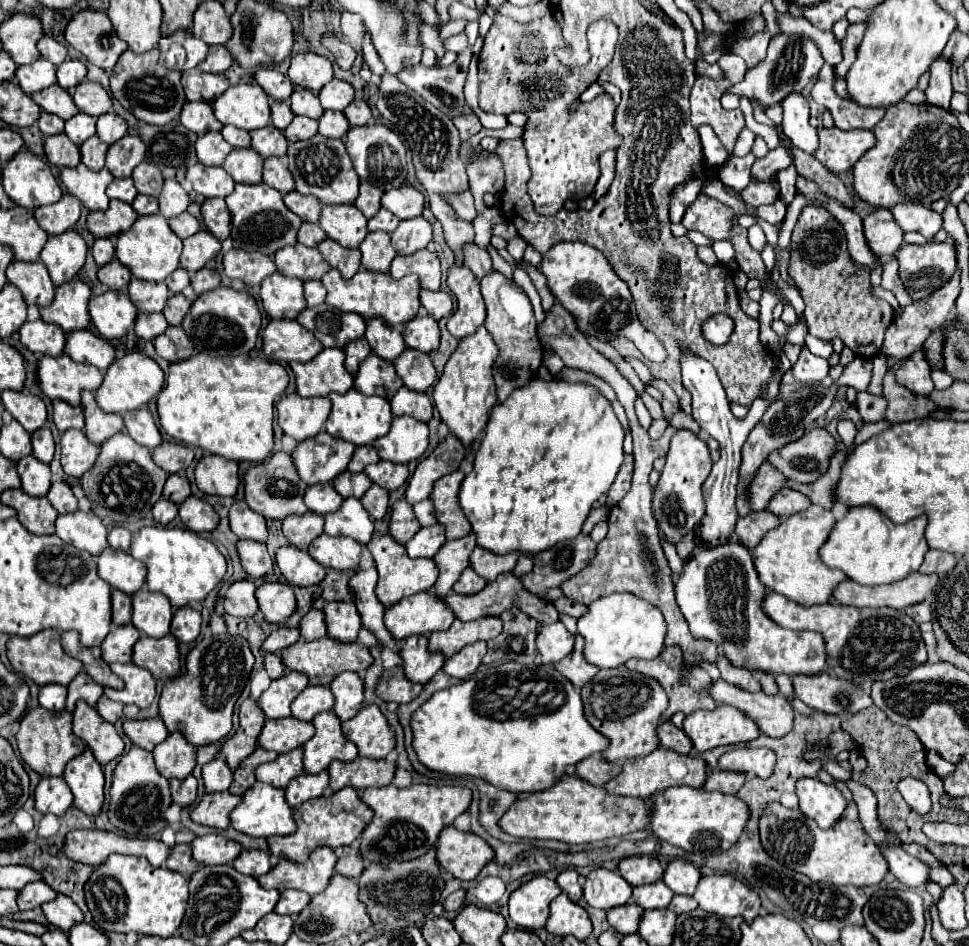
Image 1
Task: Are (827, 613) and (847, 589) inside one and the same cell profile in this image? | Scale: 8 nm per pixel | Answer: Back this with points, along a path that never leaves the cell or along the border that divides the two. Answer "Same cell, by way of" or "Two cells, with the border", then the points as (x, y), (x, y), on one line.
Two cells, with the border (829, 603), (838, 603), (843, 604), (844, 606), (851, 606), (856, 608), (888, 607), (895, 608), (896, 610), (901, 611), (904, 610)

